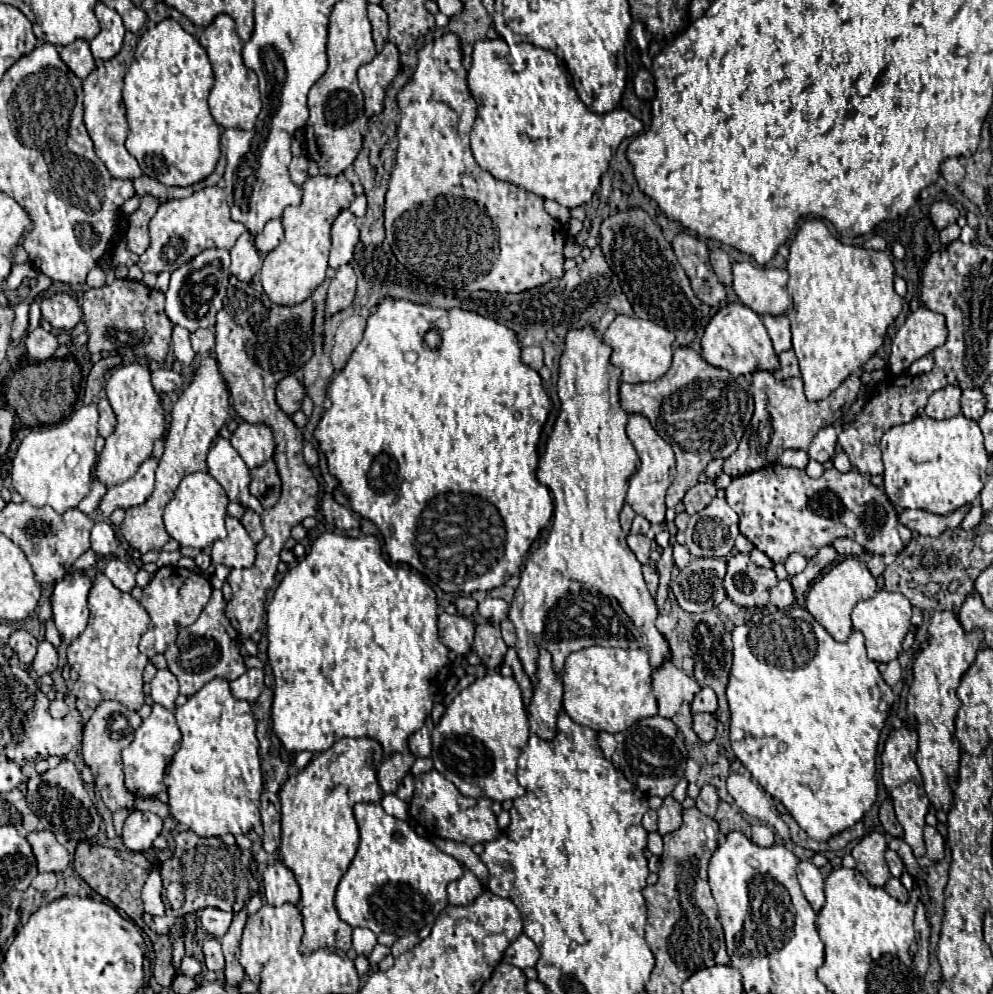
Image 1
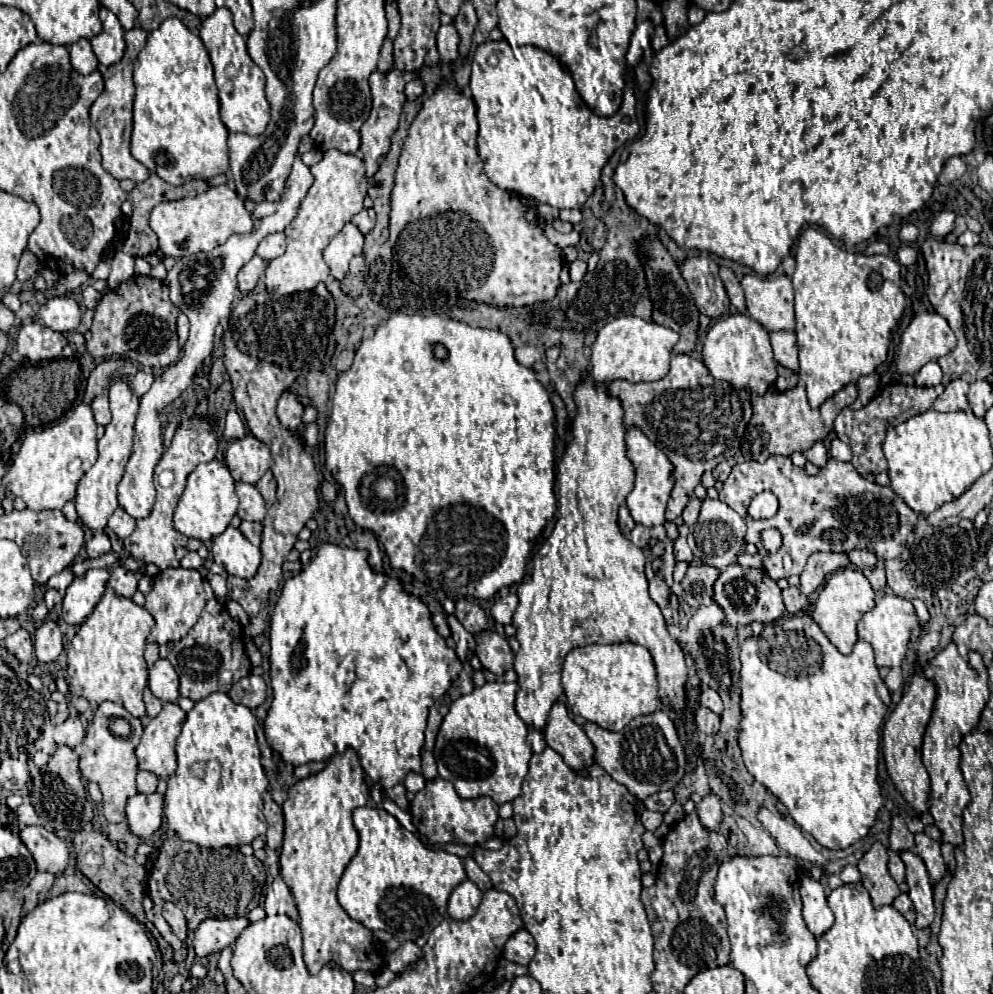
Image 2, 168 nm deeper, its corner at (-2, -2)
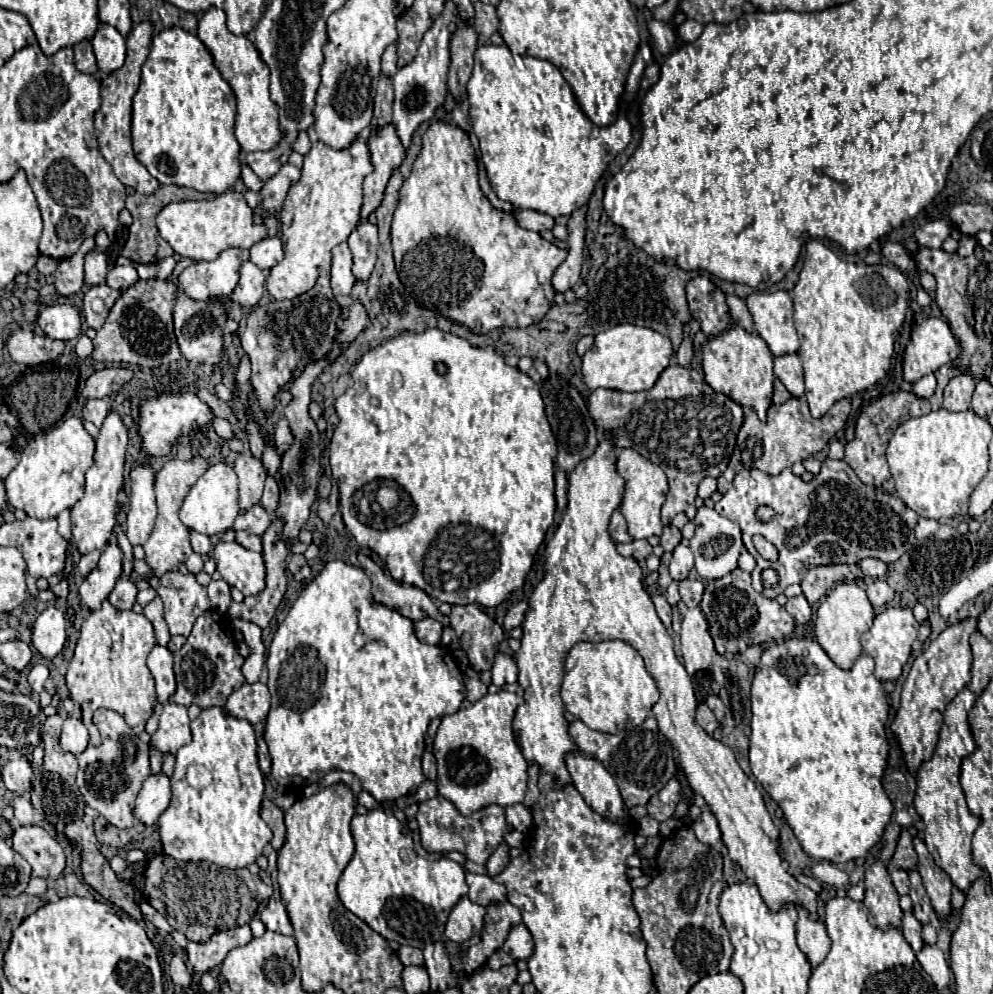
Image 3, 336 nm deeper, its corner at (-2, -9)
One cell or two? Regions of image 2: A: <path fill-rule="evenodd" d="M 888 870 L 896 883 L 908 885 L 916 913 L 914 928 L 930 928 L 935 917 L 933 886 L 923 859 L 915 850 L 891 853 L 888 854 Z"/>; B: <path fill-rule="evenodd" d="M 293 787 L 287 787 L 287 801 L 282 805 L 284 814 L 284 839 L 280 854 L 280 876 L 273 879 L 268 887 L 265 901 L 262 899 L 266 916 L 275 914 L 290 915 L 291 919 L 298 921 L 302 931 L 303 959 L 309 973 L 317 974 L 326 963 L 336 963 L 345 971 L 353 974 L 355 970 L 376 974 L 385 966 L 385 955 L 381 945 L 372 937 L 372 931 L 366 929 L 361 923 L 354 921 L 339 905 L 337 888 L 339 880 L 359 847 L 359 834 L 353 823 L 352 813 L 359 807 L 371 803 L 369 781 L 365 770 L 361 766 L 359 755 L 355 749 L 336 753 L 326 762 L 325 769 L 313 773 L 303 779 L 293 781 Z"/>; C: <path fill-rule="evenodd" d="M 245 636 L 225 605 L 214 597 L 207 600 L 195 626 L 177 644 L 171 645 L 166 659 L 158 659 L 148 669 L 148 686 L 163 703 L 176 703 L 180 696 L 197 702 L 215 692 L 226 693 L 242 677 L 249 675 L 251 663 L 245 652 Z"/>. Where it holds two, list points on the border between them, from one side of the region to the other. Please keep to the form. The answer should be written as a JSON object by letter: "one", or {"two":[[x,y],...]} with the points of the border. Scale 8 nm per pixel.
{"A":{"two":[[898,852],[897,854],[905,867],[906,881]]},"B":{"two":[[280,875],[292,894],[298,913],[298,920]]},"C":{"two":[[165,659],[179,679],[178,693],[180,695]]}}

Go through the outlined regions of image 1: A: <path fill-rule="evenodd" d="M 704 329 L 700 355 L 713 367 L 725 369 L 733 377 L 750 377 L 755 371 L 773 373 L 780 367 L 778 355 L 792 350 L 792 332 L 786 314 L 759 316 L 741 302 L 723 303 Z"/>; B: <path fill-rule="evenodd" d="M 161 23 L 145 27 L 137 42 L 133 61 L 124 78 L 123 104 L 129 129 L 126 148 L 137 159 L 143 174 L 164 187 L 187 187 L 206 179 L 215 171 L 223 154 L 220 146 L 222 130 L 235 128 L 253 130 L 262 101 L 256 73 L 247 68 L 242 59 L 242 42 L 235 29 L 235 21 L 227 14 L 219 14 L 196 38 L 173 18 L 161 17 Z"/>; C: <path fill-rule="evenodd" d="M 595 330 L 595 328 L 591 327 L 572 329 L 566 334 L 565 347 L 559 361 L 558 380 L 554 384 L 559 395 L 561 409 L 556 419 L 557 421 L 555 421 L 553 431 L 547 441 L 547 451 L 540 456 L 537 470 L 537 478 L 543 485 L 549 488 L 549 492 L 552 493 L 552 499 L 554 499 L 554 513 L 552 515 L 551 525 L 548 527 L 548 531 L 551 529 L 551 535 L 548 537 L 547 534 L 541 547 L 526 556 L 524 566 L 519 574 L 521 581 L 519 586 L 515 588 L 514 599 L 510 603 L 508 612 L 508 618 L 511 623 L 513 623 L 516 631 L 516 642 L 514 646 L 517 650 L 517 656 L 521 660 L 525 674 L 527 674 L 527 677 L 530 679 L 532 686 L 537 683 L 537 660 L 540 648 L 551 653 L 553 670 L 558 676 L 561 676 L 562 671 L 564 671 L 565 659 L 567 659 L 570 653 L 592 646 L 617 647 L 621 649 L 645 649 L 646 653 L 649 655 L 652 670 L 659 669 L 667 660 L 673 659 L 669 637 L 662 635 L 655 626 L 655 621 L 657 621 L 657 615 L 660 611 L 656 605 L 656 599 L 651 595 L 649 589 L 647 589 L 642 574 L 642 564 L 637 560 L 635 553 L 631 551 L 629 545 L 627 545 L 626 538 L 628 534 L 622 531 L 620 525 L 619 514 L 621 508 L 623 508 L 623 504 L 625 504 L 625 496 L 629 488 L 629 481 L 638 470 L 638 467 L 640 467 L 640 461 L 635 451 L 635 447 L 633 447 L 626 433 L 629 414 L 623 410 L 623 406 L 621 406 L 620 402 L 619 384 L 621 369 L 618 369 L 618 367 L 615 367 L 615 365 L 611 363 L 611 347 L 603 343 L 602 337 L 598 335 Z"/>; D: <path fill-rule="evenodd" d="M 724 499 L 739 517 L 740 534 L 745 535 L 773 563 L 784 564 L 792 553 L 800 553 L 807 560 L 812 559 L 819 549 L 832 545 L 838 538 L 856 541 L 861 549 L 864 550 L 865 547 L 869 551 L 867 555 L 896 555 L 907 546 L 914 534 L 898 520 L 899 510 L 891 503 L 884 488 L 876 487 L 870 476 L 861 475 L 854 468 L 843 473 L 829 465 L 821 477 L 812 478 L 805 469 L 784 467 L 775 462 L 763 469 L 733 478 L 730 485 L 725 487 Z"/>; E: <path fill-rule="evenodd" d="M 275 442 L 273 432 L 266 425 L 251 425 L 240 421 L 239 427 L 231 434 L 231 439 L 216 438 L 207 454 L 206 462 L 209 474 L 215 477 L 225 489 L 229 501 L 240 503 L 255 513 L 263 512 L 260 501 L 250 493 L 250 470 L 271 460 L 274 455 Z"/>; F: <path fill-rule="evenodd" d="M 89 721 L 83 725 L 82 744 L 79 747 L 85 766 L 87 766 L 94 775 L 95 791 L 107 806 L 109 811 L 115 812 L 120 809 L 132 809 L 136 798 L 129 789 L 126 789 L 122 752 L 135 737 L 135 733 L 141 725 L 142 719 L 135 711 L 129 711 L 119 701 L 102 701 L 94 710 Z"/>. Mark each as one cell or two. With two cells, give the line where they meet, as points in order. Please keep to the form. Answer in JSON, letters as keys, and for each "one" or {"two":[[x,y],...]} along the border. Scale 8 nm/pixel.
{"A":{"two":[[762,316],[761,320],[770,338],[772,348],[777,355]]},"B":{"two":[[198,38],[213,73],[207,104],[210,115],[222,129]]},"C":"one","D":"one","E":{"two":[[230,440],[230,444],[250,469]]},"F":"one"}

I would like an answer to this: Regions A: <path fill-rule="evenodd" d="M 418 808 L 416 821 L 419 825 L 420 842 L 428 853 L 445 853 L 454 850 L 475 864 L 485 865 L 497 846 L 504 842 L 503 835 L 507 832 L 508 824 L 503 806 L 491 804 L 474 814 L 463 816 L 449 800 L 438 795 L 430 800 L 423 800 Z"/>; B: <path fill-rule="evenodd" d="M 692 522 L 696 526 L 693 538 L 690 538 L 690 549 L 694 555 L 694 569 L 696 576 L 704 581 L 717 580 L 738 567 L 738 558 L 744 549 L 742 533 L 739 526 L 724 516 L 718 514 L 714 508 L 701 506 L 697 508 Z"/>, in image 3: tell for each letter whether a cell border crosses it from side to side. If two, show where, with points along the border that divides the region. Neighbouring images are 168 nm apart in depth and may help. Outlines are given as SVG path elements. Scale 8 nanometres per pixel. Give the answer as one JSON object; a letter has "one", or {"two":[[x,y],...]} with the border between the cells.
{"A":"one","B":"one"}

